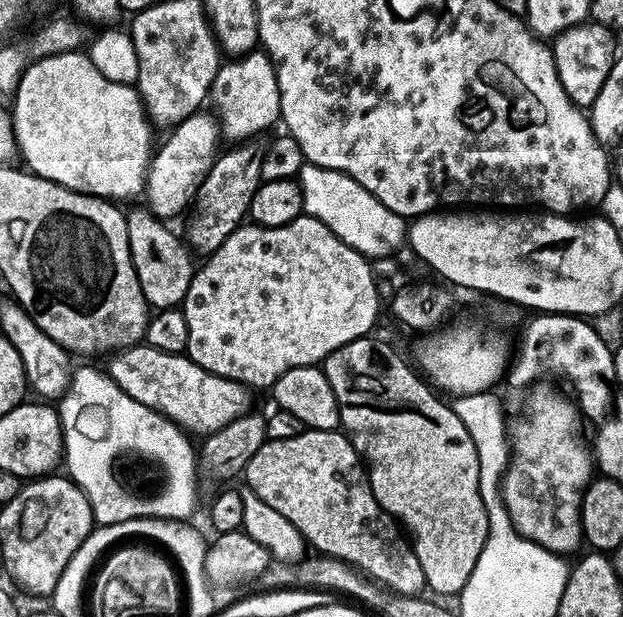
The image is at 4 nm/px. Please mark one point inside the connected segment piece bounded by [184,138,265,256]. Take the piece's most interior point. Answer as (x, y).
(222, 203)

